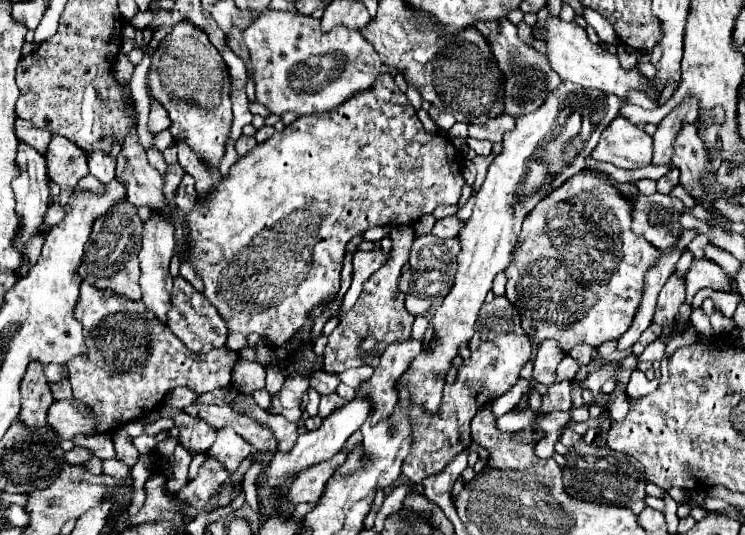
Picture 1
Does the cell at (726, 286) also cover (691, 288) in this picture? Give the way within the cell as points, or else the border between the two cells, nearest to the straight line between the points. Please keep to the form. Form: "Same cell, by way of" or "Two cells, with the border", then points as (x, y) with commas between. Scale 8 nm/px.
Same cell, by way of (717, 278)

